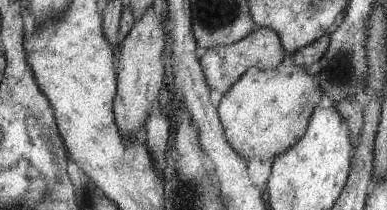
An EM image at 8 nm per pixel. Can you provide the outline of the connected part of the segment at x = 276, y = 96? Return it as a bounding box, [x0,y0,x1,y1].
[217,65,326,161]

